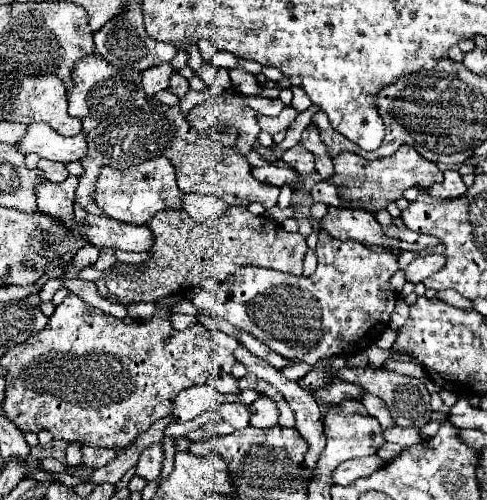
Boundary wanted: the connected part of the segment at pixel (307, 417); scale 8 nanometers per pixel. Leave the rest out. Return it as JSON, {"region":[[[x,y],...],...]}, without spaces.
{"region":[[[237,346],[235,350],[233,350],[233,356],[237,358],[237,362],[241,362],[251,374],[255,374],[255,376],[259,376],[259,378],[263,378],[263,380],[267,380],[269,384],[273,384],[281,394],[283,394],[283,398],[287,400],[287,404],[291,406],[291,410],[293,410],[293,414],[295,414],[295,428],[299,430],[299,434],[303,436],[303,440],[307,442],[307,446],[309,446],[309,450],[305,452],[305,460],[303,460],[303,478],[305,480],[311,480],[311,474],[313,474],[313,470],[315,470],[315,464],[317,464],[317,460],[319,460],[319,456],[321,456],[321,450],[325,448],[325,434],[323,434],[323,416],[321,416],[321,410],[319,410],[319,406],[317,406],[317,402],[315,402],[315,398],[313,398],[313,394],[311,392],[307,392],[307,390],[301,390],[301,386],[297,386],[297,382],[293,382],[293,380],[287,380],[283,374],[281,374],[281,370],[277,370],[277,368],[273,368],[271,364],[267,364],[265,360],[261,360],[261,358],[257,358],[257,356],[253,356],[247,348],[243,348],[243,346]]]}

